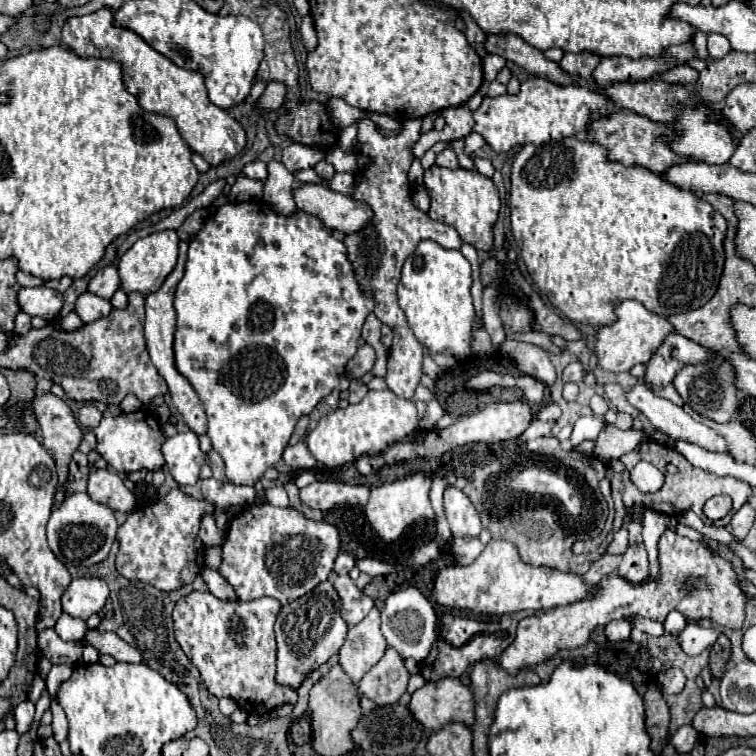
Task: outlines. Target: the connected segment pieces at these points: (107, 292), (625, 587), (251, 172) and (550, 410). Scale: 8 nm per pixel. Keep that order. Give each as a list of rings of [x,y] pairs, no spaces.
[[[105,266],[101,268],[87,284],[87,292],[93,292],[101,298],[111,298],[113,292],[119,288],[119,274],[117,274],[117,266]]]
[[[665,530],[659,538],[659,564],[661,580],[647,580],[641,586],[631,586],[621,576],[607,576],[599,582],[599,590],[581,602],[557,606],[547,610],[543,616],[529,616],[517,624],[517,638],[503,650],[497,658],[499,666],[515,676],[519,668],[531,668],[539,662],[553,658],[559,650],[581,648],[589,642],[589,632],[595,626],[607,624],[617,618],[627,618],[631,614],[641,614],[643,618],[663,622],[669,610],[677,608],[687,620],[709,618],[719,626],[741,628],[745,620],[747,596],[737,586],[737,572],[731,562],[723,556],[711,554],[701,542],[679,536],[673,530]]]
[[[253,160],[253,162],[249,162],[243,170],[241,170],[247,178],[257,178],[257,180],[261,180],[261,182],[265,182],[267,180],[267,164],[265,162],[259,162],[259,160]]]
[[[549,404],[545,406],[539,414],[537,414],[539,420],[559,420],[561,418],[561,408],[557,404]]]

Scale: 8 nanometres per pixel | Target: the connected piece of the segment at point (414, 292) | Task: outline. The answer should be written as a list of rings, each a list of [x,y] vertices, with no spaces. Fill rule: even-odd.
[[[423,240],[405,260],[401,284],[397,286],[399,306],[415,338],[433,354],[443,352],[459,359],[471,356],[471,332],[475,326],[471,282],[471,264],[467,258],[459,250],[447,250],[433,240]]]

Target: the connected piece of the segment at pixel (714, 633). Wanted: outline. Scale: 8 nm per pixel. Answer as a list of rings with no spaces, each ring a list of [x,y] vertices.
[[[687,624],[687,628],[677,636],[679,638],[679,644],[681,648],[695,656],[699,652],[703,652],[707,646],[715,644],[715,640],[719,638],[719,630],[717,628],[703,628],[699,624]]]

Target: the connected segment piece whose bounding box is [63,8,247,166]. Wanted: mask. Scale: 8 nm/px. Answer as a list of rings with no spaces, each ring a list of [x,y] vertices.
[[[101,8],[87,16],[67,18],[63,24],[63,42],[83,58],[97,56],[119,62],[123,68],[125,88],[137,98],[139,106],[149,112],[171,116],[189,148],[201,154],[211,166],[219,166],[223,160],[237,156],[245,148],[247,140],[241,124],[223,108],[211,104],[201,72],[179,68],[161,52],[155,52],[139,34],[129,28],[115,26],[111,8]]]

